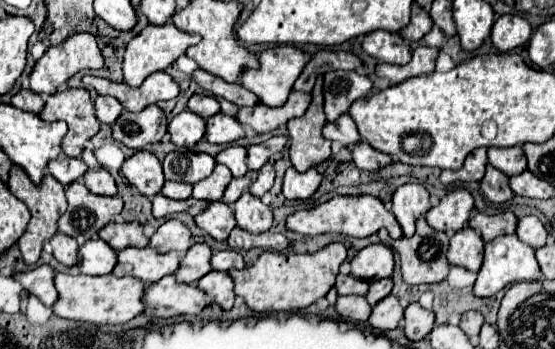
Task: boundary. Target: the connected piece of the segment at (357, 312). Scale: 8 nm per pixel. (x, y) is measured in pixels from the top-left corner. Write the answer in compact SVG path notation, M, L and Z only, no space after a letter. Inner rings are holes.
M342 295L336 301L336 311L340 313L340 317L350 319L350 321L368 321L372 307L368 305L368 301L364 297Z

